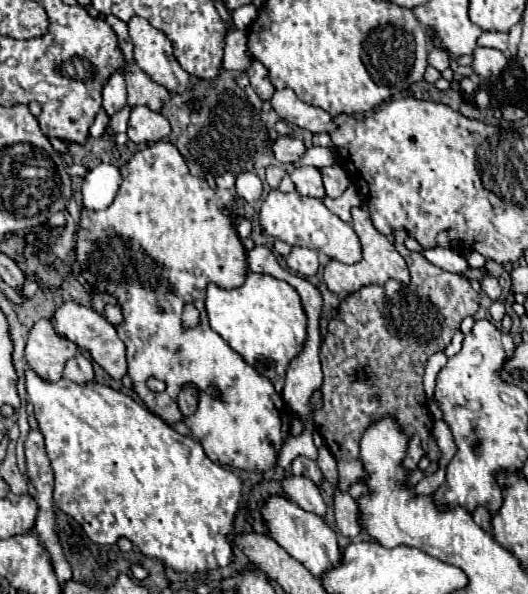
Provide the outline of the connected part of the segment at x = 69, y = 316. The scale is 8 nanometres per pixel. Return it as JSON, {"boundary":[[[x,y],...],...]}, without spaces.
{"boundary":[[[67,301],[63,305],[59,305],[55,311],[53,311],[53,317],[51,317],[51,323],[53,323],[53,329],[59,337],[65,337],[69,341],[73,341],[79,349],[87,351],[89,357],[101,365],[101,369],[105,369],[113,379],[121,379],[123,375],[127,375],[127,361],[125,361],[125,345],[123,341],[117,337],[117,331],[115,327],[103,319],[95,309],[91,307],[83,307],[83,305],[77,305],[73,301]]]}

